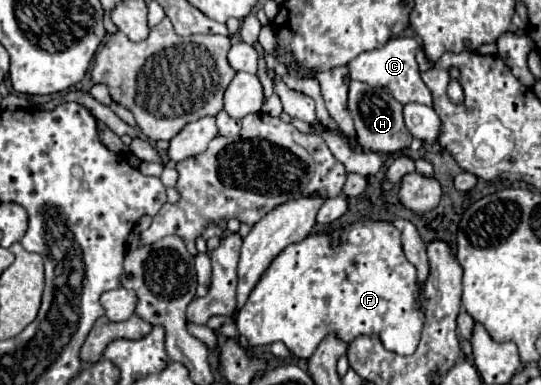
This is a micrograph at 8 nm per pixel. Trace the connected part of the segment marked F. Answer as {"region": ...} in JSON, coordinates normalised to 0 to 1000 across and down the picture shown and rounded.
{"region":[[[671,564],[671,569],[660,569],[656,579],[649,579],[649,584],[641,584],[634,595],[634,605],[627,610],[627,631],[616,631],[612,605],[582,605],[582,610],[571,610],[560,626],[553,626],[553,631],[534,636],[530,647],[523,647],[523,657],[516,657],[516,668],[508,668],[508,678],[501,678],[501,688],[486,704],[486,719],[475,730],[475,740],[464,756],[457,787],[438,808],[434,844],[438,844],[442,865],[449,875],[457,875],[460,896],[479,901],[479,896],[494,896],[494,891],[505,891],[505,886],[523,886],[530,896],[530,906],[545,927],[560,927],[560,932],[571,932],[582,917],[582,906],[590,901],[590,891],[604,870],[612,870],[612,865],[623,870],[623,881],[630,881],[638,891],[649,891],[649,886],[656,886],[656,875],[671,875],[671,870],[701,875],[701,886],[712,896],[715,912],[726,912],[726,917],[738,917],[738,922],[760,922],[771,906],[771,896],[774,896],[774,870],[778,870],[778,849],[782,849],[782,751],[778,751],[778,740],[771,730],[771,699],[767,699],[767,688],[760,688],[752,678],[752,668],[745,662],[738,595],[730,595],[730,584],[723,574]]]}

